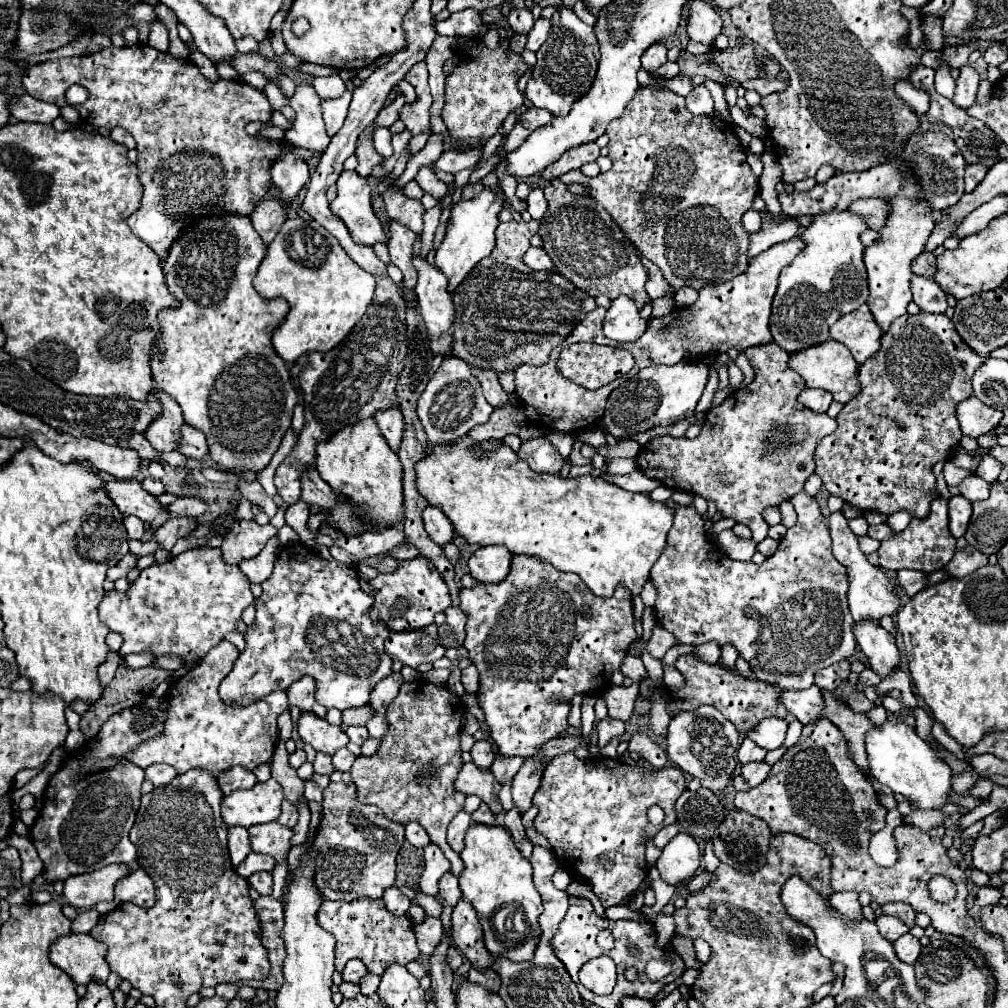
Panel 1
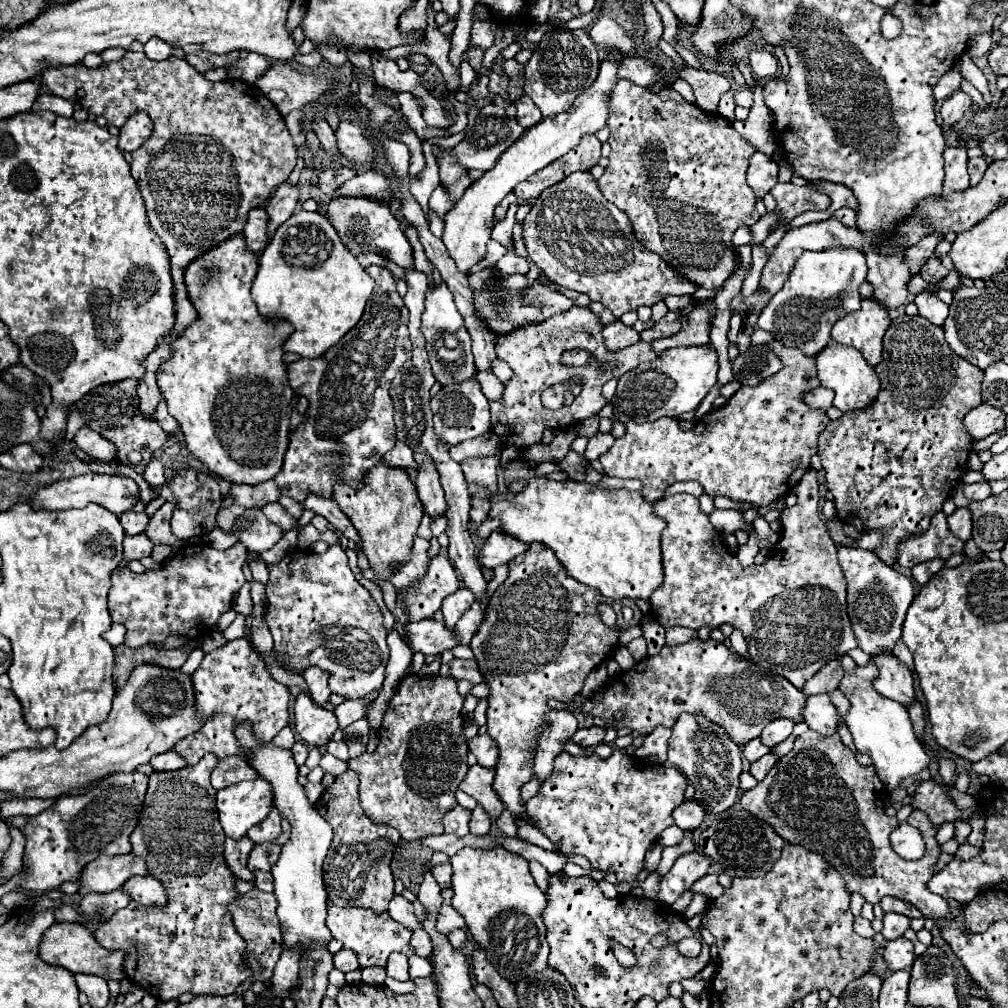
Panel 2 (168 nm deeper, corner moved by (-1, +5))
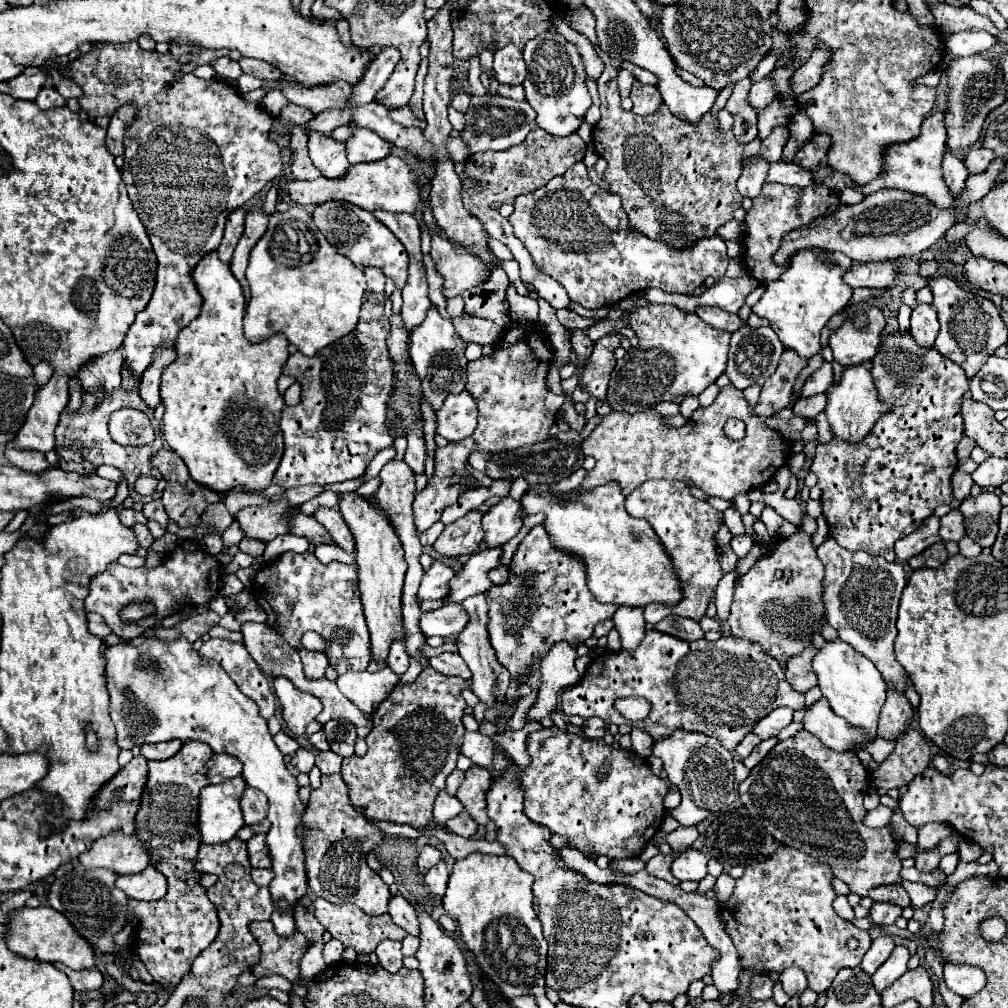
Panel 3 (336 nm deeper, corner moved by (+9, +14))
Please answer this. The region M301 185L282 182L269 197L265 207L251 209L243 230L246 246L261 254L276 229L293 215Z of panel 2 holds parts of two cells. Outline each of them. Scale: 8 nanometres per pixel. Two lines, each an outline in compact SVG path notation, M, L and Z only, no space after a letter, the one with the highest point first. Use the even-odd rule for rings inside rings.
M282 182L275 189L275 192L269 197L265 212L268 212L268 236L274 235L276 229L287 221L293 215L299 201L301 185L290 185L290 183Z
M265 207L251 209L243 230L246 246L256 254L261 254L269 242L268 212Z

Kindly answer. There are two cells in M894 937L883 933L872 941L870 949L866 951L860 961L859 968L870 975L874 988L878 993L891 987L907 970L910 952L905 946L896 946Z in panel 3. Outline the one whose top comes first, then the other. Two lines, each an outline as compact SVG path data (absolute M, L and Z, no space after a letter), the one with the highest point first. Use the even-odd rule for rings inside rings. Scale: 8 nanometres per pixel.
M883 933L879 938L872 941L870 949L866 951L860 961L859 968L872 977L872 974L890 957L895 948L894 937Z
M896 946L891 952L890 957L872 974L872 982L878 993L885 991L885 988L891 987L907 970L907 964L911 953L905 946Z

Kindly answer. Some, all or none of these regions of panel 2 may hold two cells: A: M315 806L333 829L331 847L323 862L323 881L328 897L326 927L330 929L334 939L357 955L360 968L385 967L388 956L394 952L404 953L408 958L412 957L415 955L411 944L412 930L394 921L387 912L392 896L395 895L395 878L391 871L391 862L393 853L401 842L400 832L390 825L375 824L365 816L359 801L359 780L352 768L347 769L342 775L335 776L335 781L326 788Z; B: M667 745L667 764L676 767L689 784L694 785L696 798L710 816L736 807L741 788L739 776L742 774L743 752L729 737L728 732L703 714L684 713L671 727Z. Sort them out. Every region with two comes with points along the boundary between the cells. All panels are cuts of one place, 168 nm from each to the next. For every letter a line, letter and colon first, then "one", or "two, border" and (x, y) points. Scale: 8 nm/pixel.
A: two, border (328, 902), (338, 906), (367, 907), (374, 912), (386, 911)
B: one

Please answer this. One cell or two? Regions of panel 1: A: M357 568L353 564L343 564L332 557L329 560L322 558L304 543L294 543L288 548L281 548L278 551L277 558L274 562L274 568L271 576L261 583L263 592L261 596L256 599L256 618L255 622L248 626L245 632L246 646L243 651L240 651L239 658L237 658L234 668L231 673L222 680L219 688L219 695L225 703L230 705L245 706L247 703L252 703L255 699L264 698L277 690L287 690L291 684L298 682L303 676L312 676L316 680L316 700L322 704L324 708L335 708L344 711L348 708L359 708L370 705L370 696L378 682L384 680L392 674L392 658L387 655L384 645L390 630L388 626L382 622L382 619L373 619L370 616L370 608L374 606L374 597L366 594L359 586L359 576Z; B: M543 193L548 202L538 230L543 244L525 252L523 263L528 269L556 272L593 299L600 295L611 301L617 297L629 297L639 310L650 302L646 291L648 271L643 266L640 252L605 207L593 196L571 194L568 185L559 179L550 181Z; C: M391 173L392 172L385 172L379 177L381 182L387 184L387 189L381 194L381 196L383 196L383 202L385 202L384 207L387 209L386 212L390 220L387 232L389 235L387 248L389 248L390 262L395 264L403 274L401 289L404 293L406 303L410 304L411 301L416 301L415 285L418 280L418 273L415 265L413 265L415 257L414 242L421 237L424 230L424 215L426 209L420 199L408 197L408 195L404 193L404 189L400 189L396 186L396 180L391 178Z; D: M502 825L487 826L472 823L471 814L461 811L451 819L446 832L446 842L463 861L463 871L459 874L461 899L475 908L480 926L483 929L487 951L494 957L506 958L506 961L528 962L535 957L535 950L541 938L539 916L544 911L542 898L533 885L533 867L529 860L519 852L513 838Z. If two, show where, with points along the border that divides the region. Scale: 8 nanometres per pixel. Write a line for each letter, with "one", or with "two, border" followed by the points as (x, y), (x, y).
A: one
B: two, border (541, 246), (551, 261), (552, 270)
C: two, border (390, 221), (398, 221), (418, 237)
D: two, border (472, 823), (466, 830), (463, 847), (458, 853)

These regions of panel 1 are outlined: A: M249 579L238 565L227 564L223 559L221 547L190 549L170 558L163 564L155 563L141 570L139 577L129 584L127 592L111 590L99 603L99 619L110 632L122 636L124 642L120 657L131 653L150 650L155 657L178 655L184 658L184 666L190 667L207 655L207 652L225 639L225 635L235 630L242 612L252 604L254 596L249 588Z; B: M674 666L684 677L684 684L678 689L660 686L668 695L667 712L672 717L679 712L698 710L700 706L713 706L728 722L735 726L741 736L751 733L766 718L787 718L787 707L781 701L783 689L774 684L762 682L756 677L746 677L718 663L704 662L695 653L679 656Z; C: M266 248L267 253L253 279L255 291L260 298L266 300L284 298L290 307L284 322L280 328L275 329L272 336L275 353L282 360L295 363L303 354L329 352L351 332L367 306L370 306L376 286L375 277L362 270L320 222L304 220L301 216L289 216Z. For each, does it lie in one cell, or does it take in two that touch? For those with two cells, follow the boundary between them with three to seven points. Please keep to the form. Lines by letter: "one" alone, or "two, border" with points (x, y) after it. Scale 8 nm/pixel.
A: one
B: one
C: one

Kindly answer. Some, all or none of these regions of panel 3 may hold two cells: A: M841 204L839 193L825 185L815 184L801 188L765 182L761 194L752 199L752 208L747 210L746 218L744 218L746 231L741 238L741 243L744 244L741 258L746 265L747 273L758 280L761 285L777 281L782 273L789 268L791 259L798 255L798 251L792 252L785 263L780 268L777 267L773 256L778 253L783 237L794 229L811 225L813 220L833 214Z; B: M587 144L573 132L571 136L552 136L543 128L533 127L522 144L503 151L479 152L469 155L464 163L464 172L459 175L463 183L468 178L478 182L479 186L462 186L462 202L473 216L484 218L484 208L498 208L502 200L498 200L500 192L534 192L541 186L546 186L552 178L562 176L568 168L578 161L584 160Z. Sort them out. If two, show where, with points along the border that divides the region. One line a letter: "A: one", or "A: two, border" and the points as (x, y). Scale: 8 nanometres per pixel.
A: one
B: one

